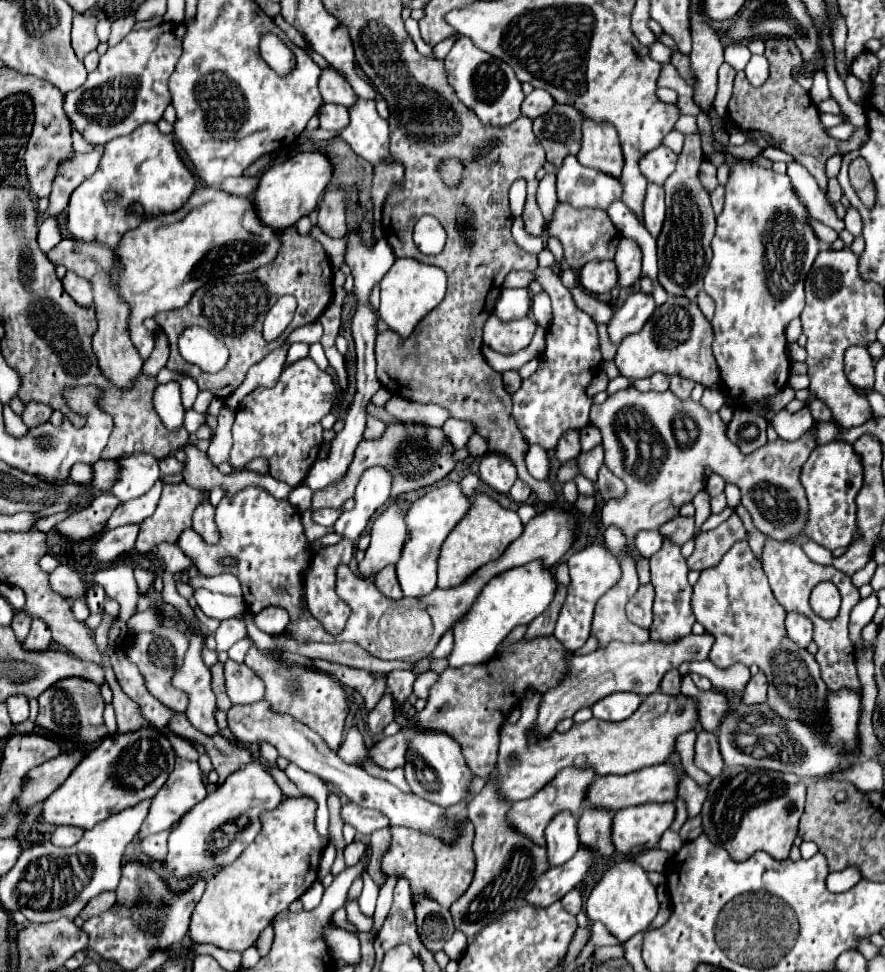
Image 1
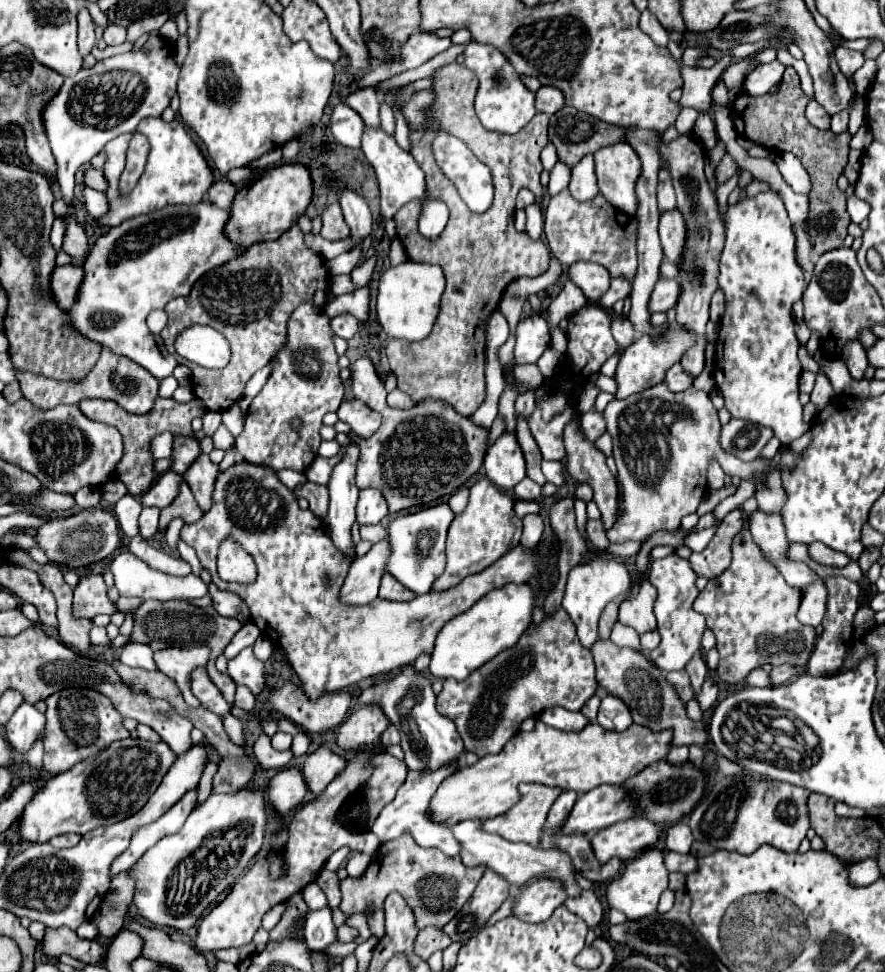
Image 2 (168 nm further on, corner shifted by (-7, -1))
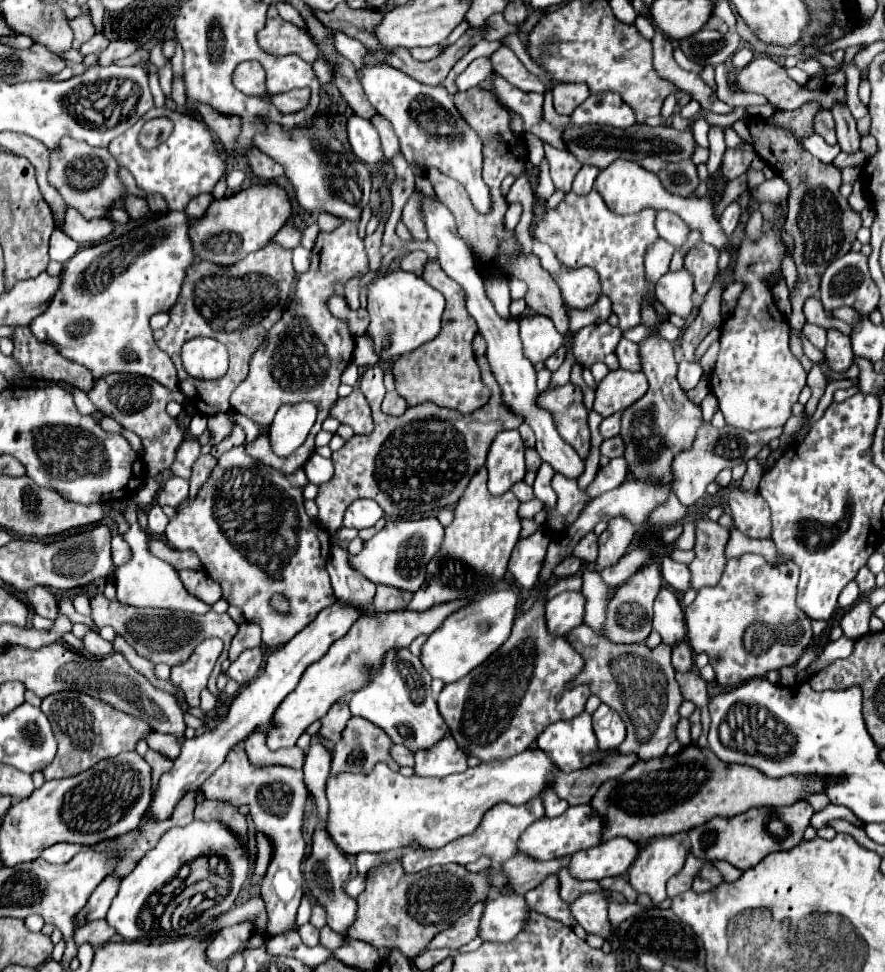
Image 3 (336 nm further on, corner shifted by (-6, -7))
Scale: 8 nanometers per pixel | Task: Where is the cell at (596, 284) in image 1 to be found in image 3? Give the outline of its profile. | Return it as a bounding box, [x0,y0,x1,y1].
[534,241,600,309]

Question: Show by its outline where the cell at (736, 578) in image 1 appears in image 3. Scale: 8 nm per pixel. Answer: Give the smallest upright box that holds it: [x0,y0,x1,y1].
[686,553,812,687]

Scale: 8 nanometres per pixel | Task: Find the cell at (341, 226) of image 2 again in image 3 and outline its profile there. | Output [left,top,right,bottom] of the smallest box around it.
[230,221,368,473]

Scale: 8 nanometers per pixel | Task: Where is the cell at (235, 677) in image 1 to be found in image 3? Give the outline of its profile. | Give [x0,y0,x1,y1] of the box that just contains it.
[228,647,262,685]

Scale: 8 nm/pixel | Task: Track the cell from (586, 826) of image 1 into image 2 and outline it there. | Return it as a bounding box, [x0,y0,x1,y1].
[541,833,621,881]

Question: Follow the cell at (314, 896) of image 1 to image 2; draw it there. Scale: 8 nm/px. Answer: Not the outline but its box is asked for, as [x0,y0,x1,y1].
[305,907,337,951]

